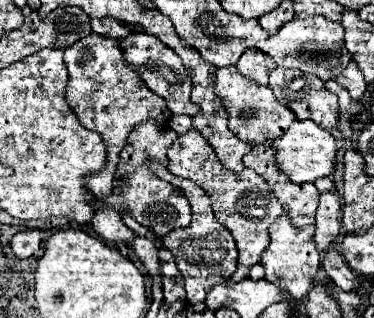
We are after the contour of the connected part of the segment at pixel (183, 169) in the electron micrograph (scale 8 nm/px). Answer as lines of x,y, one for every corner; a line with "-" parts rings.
189,130
187,134
179,136
167,150
167,160
169,160
167,168
171,174
193,180
209,196
215,218
231,232
239,248
237,272
231,276
229,282
245,280
249,268
261,260
263,250
269,246
269,226
283,214
283,208
277,202
275,194
271,192
269,184
255,170
245,168
243,172
229,172
227,168
223,168
213,148
201,138
197,130

